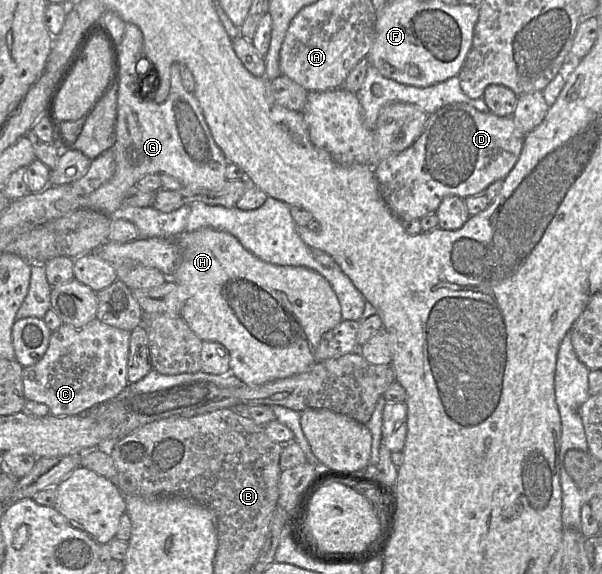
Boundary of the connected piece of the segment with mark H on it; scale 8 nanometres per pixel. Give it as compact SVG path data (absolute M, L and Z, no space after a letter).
M203 228L183 232L176 237L178 237L180 248L180 260L175 272L171 276L171 280L177 285L179 290L181 317L200 340L219 342L225 346L230 355L229 367L231 374L236 376L244 385L259 386L306 372L316 363L314 352L322 336L342 321L340 303L326 278L307 267L281 266L262 261L247 251L237 238L224 231Z

